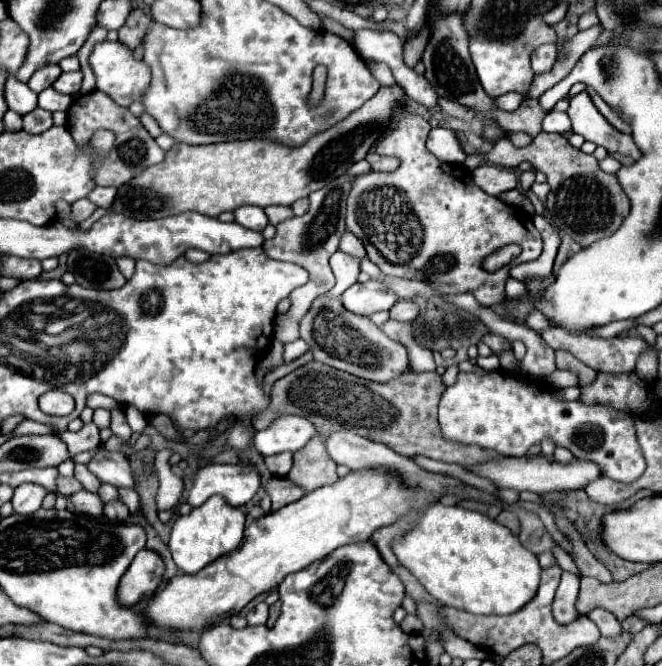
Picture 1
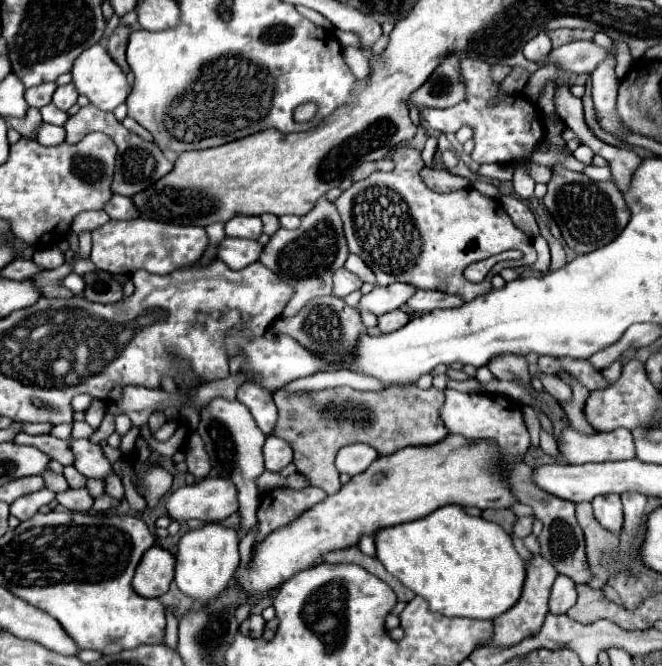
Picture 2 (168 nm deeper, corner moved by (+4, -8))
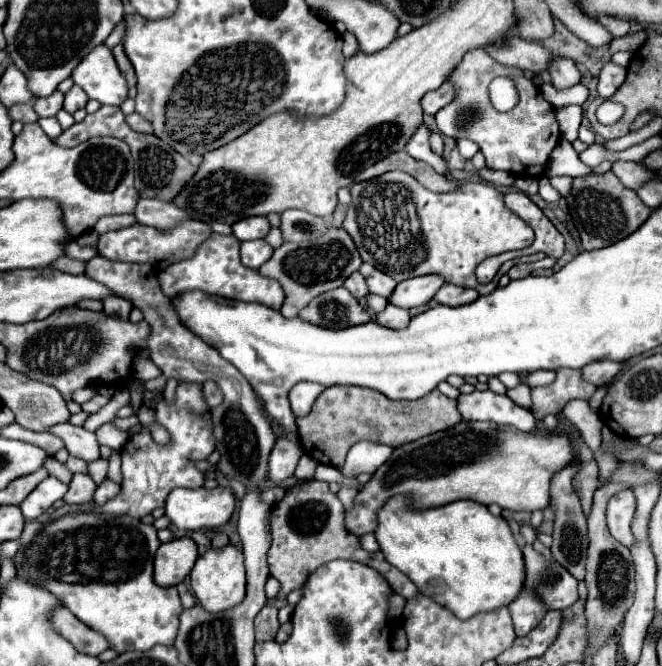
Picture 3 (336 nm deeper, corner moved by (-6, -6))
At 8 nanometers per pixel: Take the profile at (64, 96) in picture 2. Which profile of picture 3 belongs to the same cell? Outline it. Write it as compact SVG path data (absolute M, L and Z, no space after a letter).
M74 85L74 87L66 93L66 97L64 97L64 111L74 113L74 111L78 111L78 109L84 109L86 103L88 103L88 95L86 95L78 85Z

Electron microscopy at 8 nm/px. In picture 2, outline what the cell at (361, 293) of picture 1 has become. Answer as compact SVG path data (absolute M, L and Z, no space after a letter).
M392 283L388 287L374 287L370 293L362 295L358 303L358 311L370 311L374 315L384 315L388 311L400 309L410 295L414 295L414 287L406 283Z

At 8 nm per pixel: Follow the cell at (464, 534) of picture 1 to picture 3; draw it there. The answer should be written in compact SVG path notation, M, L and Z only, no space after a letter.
M396 495L378 511L378 527L374 531L386 561L404 571L418 591L450 609L458 619L470 619L480 611L510 605L524 587L524 557L516 545L508 523L494 517L486 505L474 501L454 501L442 507L416 509L412 499Z

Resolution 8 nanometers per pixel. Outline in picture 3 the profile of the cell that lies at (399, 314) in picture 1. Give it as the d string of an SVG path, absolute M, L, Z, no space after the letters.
M388 303L382 313L378 313L378 323L384 327L390 327L390 329L404 329L408 325L408 321L410 321L410 313L392 303Z

